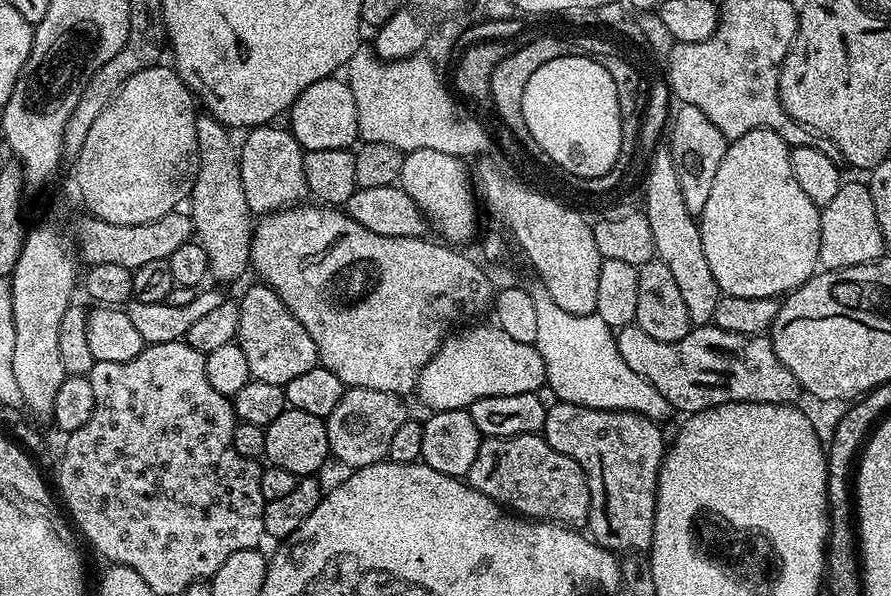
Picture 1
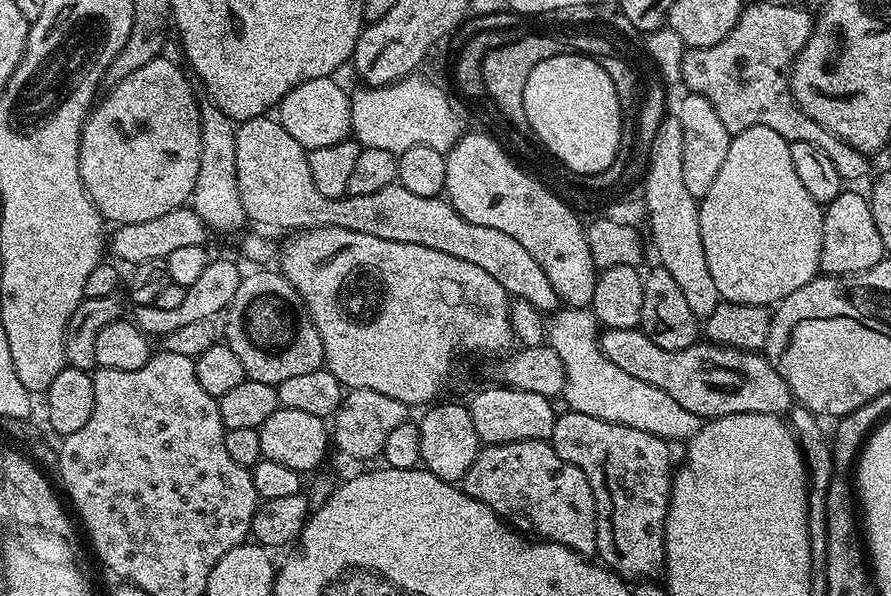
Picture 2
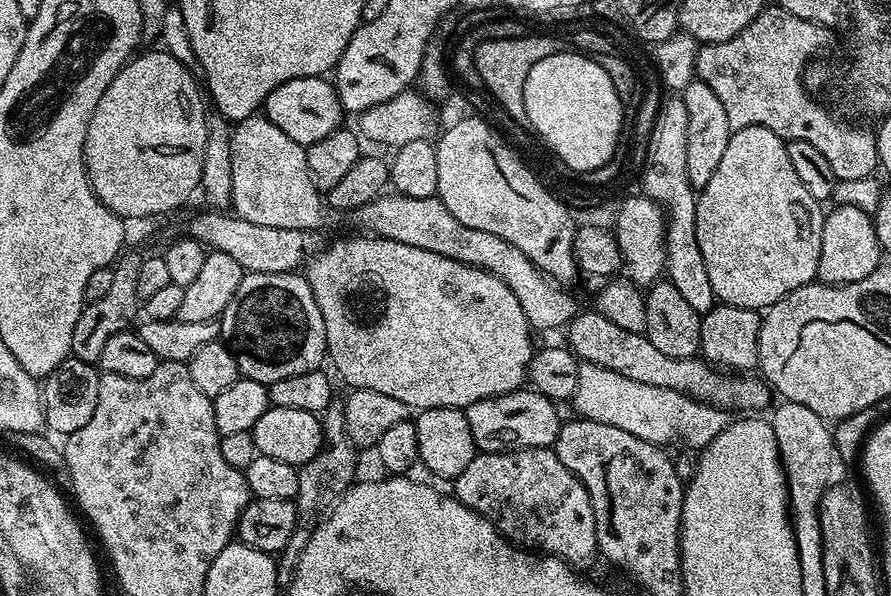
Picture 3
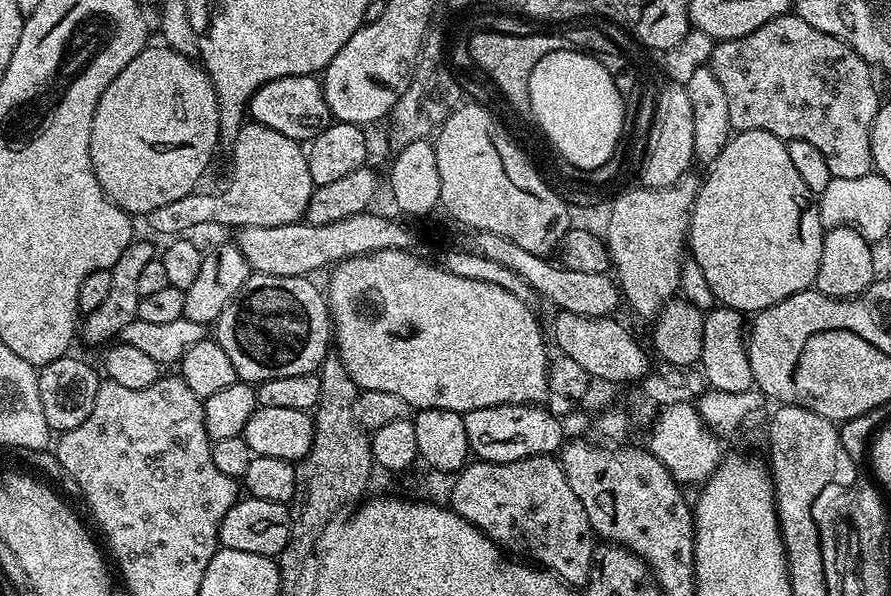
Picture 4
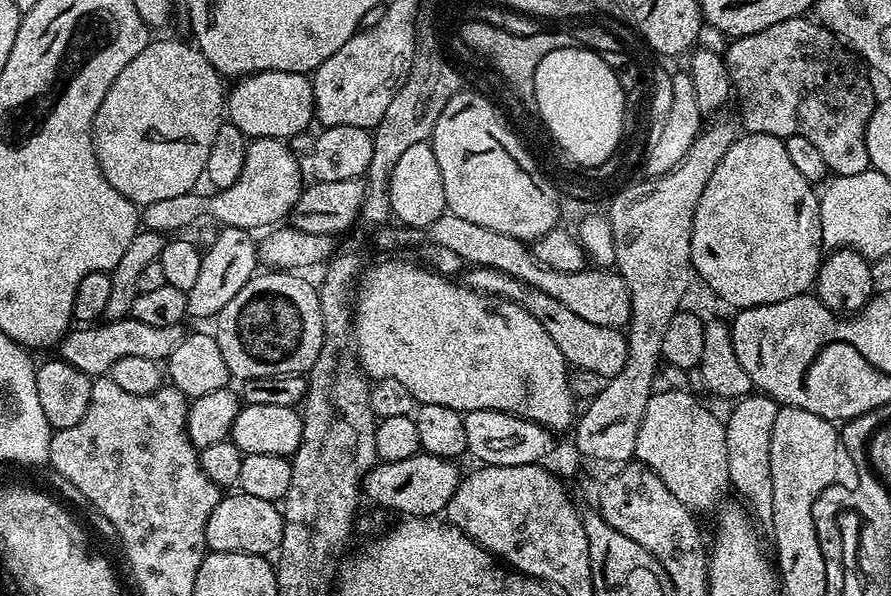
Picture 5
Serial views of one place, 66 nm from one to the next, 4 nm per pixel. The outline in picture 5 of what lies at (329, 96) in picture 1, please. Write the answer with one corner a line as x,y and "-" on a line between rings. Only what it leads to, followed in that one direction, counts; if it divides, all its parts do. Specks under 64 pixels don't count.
274,70
273,72
256,72
253,76
242,76
231,85
226,96
226,116
227,119
245,136
245,138
272,138
291,141
291,136
296,136
299,132
307,130
314,124
316,107
314,106
314,90
312,81
302,72
283,72

